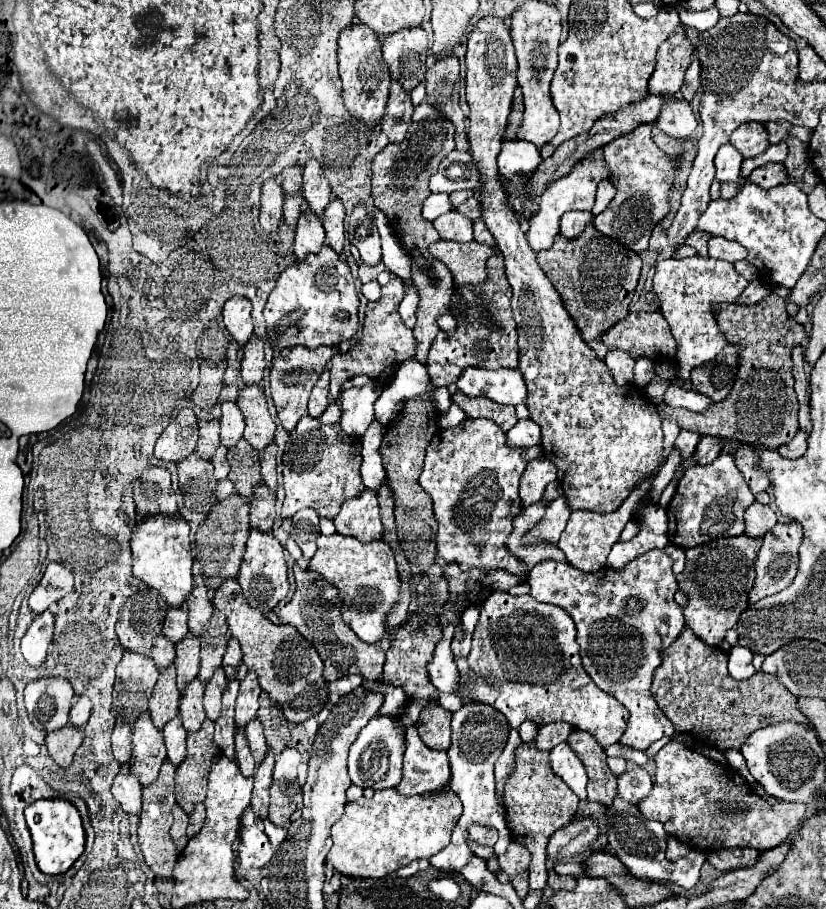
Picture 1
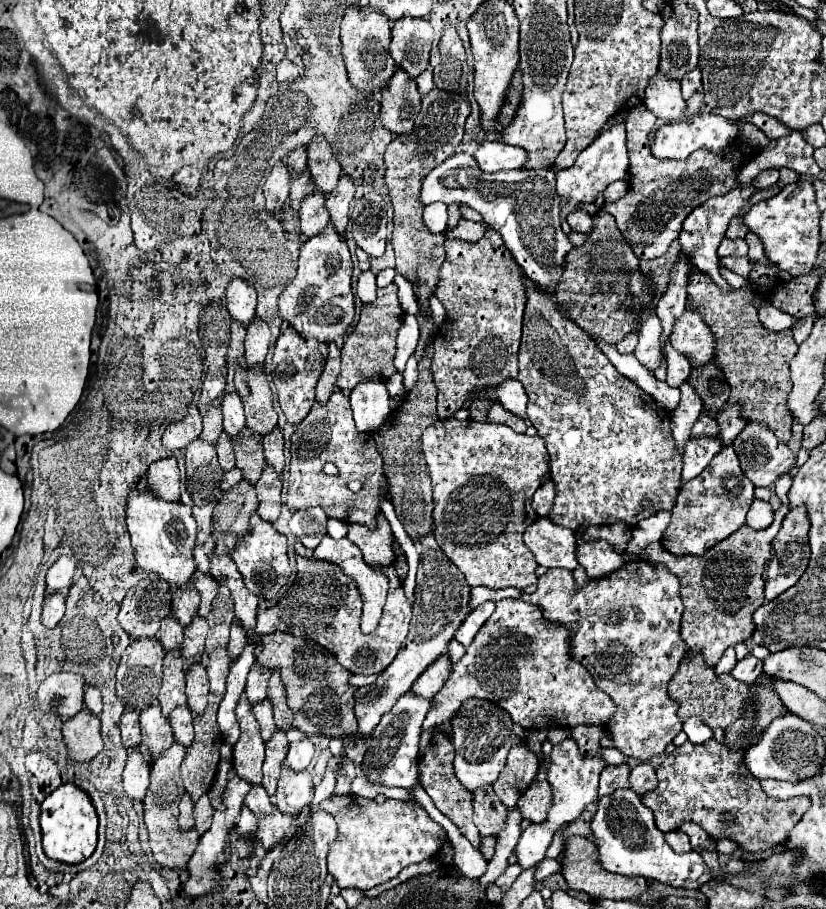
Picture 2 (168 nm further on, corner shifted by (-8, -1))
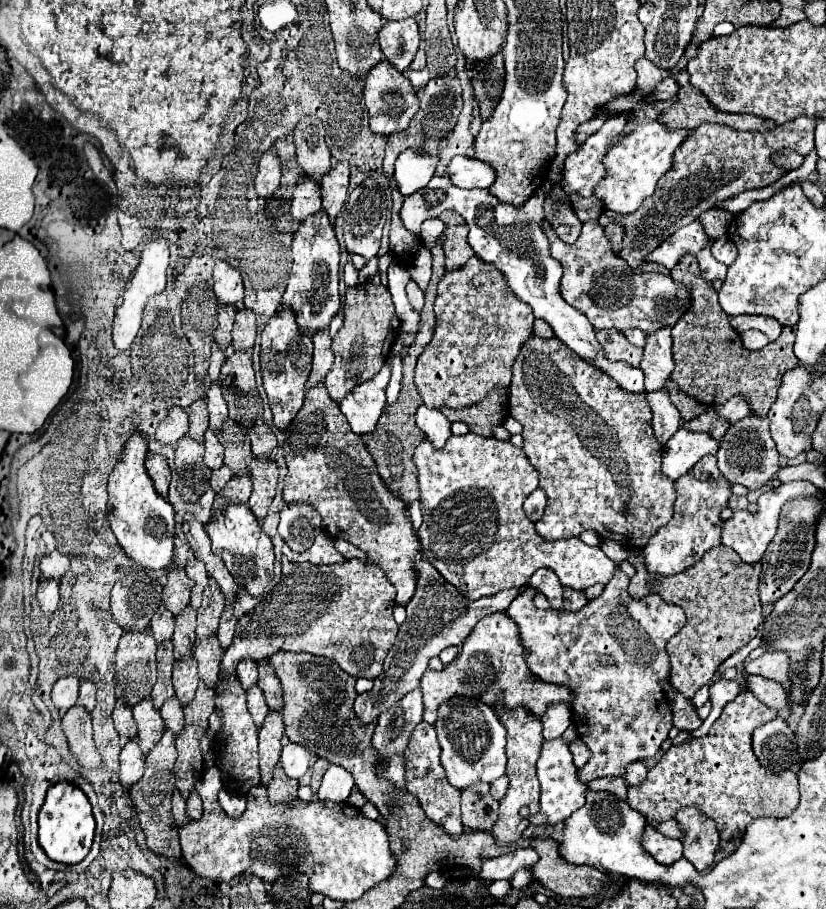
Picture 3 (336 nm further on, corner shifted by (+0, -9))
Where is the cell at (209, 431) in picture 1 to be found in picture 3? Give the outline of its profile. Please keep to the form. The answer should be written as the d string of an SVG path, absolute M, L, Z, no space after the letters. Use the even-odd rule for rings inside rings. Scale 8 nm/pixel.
M205 400L193 402L187 408L187 414L189 414L189 422L191 422L191 428L189 428L189 434L187 436L193 438L193 440L197 440L197 442L203 442L205 430L209 428L209 414L207 414Z

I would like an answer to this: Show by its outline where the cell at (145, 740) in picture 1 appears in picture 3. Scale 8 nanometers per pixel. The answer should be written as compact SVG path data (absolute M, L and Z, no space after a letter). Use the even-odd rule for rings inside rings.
M141 700L137 706L133 706L133 718L137 722L137 744L143 754L147 754L163 736L165 724L159 712L153 708L151 700Z

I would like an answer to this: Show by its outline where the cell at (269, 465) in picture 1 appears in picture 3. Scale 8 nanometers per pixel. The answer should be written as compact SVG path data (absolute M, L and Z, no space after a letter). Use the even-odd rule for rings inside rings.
M257 424L249 428L249 438L251 438L251 448L255 458L269 458L277 446L275 434L267 424Z

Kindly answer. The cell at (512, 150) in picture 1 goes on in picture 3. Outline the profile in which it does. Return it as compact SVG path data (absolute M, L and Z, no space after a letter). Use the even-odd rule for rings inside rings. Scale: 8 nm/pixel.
M455 156L449 162L445 176L449 176L459 188L489 188L497 178L491 164L469 156Z

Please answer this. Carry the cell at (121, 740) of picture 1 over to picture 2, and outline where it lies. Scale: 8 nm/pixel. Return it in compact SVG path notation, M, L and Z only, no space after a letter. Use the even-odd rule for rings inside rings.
M125 710L121 716L121 738L125 748L135 748L141 744L141 726L139 726L139 712Z

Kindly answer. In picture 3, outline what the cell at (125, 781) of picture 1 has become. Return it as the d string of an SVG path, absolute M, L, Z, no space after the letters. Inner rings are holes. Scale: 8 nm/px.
M133 738L121 750L119 782L123 788L131 788L143 776L143 764L145 764L145 756L137 748L137 740Z

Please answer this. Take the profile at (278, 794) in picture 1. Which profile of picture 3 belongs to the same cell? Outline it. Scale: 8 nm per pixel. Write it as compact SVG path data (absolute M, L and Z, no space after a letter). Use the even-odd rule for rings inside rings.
M277 764L273 772L273 780L267 786L269 802L271 804L293 804L293 800L297 800L297 786L299 782L293 778L287 778L283 768Z

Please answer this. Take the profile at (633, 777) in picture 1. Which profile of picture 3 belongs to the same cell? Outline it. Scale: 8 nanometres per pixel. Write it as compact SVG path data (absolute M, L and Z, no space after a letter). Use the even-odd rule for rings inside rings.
M637 760L637 762L631 762L631 764L627 766L625 780L627 780L629 786L639 786L639 784L645 780L645 776L647 776L647 768L645 768L643 762Z

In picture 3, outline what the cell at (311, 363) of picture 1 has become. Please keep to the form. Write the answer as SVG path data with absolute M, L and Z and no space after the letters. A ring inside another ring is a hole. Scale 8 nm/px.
M281 308L261 332L261 374L263 386L269 398L269 406L273 412L273 422L279 430L285 430L289 422L301 410L305 398L305 382L311 372L313 360L313 342L309 336L301 334L295 314L289 308Z

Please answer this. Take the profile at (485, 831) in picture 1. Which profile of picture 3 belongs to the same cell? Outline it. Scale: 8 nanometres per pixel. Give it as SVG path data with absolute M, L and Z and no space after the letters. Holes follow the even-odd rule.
M471 784L461 796L461 814L465 830L491 832L497 822L499 802L491 798L489 784Z

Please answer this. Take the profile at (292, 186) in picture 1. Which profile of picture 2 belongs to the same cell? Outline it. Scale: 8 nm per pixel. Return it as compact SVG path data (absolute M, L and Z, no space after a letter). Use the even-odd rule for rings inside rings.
M297 146L289 152L287 156L287 168L293 176L299 176L307 166L307 156L305 156L305 148L303 146Z

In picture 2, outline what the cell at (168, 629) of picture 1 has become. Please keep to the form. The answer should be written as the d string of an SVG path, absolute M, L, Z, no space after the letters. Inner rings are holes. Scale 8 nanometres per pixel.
M193 584L179 586L173 594L173 614L181 622L181 626L187 626L191 618L197 614L199 608L199 592Z

